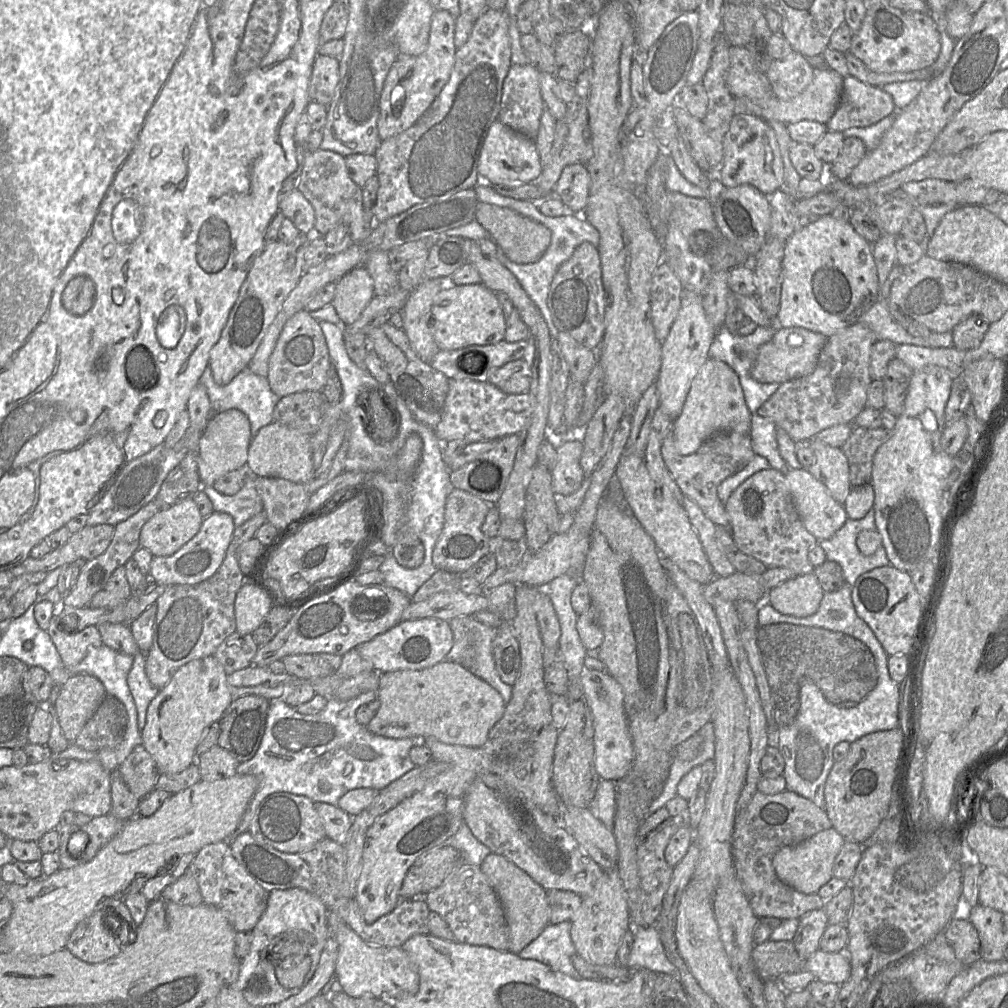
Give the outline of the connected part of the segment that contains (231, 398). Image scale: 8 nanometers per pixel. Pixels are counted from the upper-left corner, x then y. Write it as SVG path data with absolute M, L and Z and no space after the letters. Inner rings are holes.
M208 365L200 377L199 383L206 387L212 414L222 413L230 409L243 412L249 419L252 438L257 435L262 427L274 422L273 411L280 397L271 390L267 377L254 374L248 367L234 377L229 384L219 386L214 382L211 368Z

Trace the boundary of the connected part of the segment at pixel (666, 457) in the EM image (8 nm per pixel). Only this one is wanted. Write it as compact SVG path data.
M671 427L671 432L663 440L661 455L684 497L695 502L716 526L729 529L729 516L725 504L718 497L717 489L724 479L741 471L755 455L750 436L737 432L719 432L708 438L695 453L682 456L676 451Z

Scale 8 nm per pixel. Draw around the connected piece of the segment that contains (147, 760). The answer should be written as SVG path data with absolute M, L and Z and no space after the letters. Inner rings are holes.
M142 743L134 747L120 764L118 771L126 786L139 800L155 789L157 777L160 775L155 761Z

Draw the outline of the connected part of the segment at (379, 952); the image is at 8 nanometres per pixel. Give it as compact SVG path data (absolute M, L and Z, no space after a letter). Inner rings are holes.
M328 912L328 927L338 944L334 976L343 993L350 997L370 996L391 1001L418 992L418 972L402 947L380 947L365 943L335 913Z

